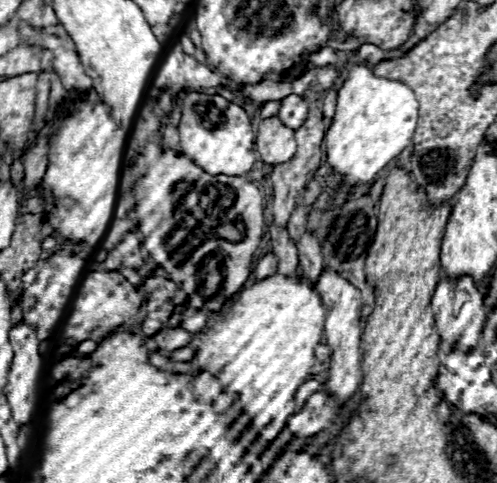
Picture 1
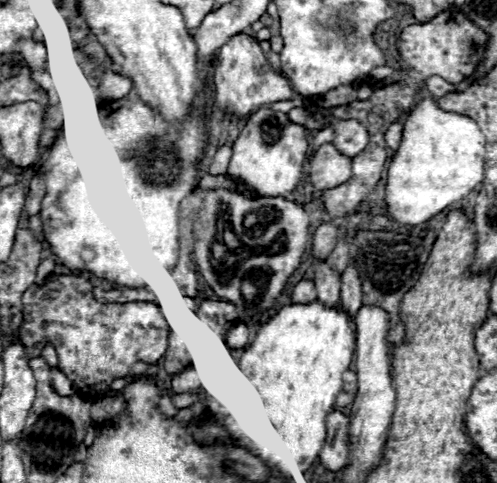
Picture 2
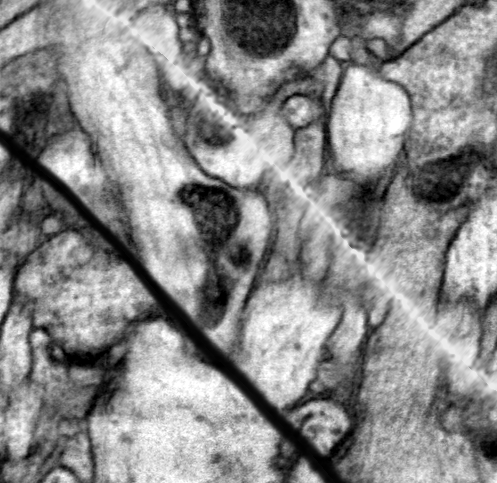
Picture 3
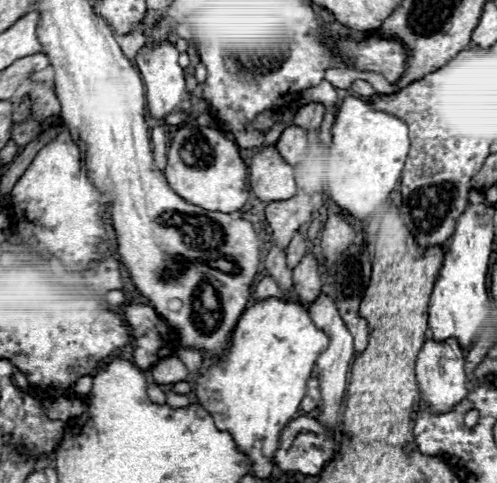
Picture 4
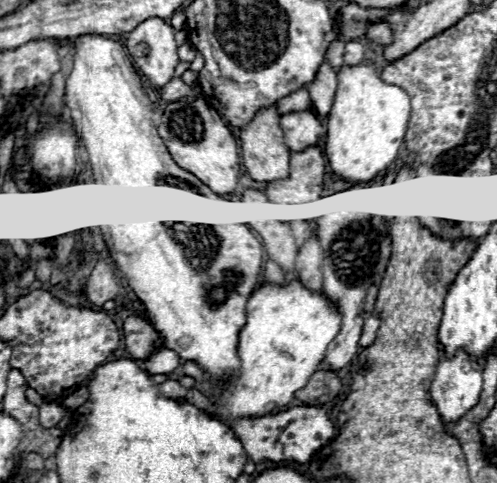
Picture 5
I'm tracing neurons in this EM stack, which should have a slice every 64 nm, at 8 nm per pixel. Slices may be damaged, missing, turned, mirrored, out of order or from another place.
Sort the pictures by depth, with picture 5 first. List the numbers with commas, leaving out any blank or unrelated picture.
5, 3, 4, 1, 2

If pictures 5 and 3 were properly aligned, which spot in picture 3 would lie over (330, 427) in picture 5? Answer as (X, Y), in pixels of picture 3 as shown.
(349, 418)

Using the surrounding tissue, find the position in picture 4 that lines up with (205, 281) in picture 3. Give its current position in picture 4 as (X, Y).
(199, 291)

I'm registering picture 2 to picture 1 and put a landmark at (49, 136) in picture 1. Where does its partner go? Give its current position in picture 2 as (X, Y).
(52, 155)

